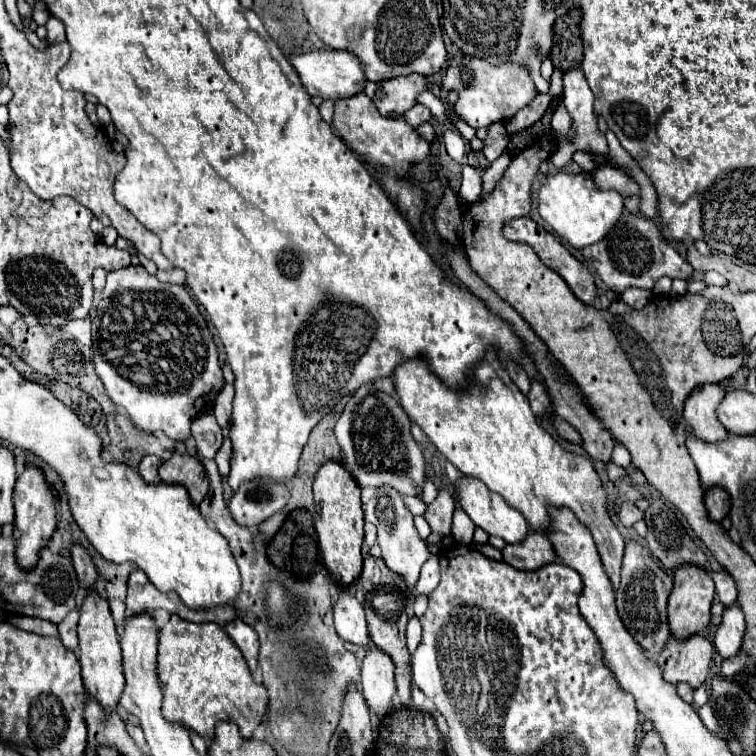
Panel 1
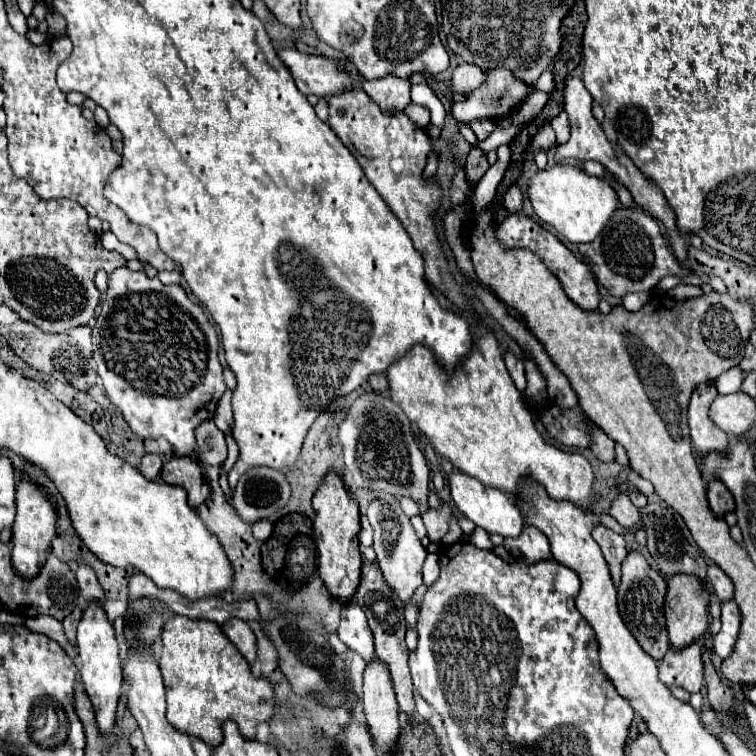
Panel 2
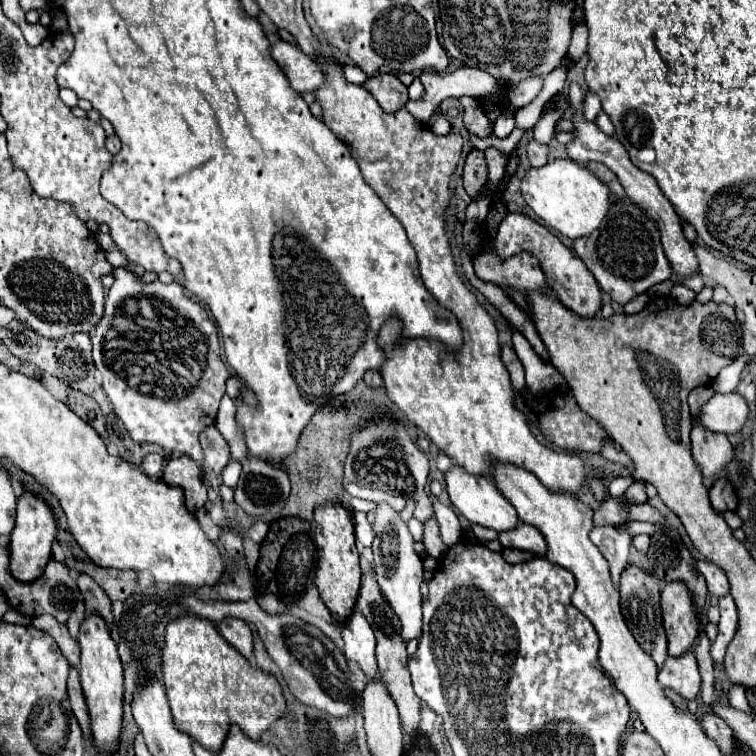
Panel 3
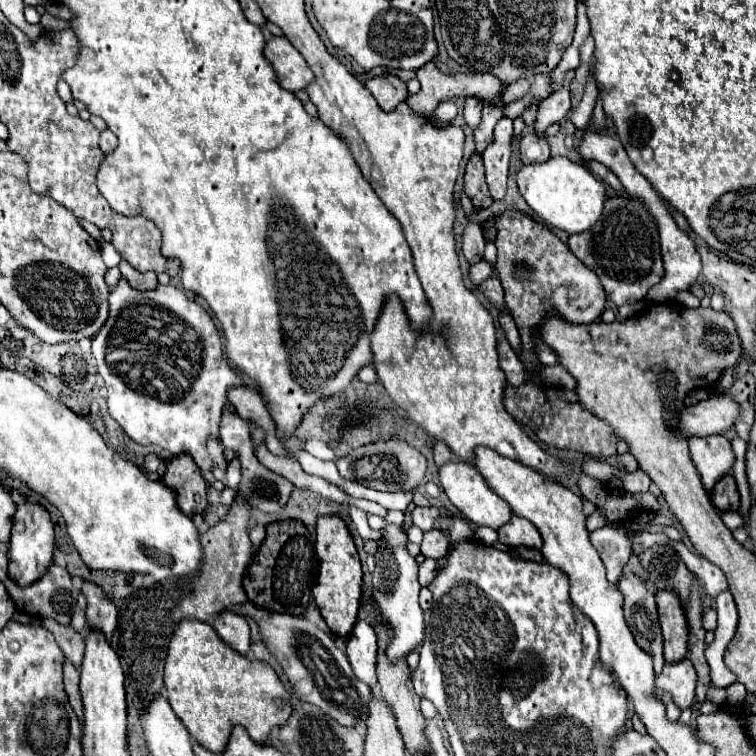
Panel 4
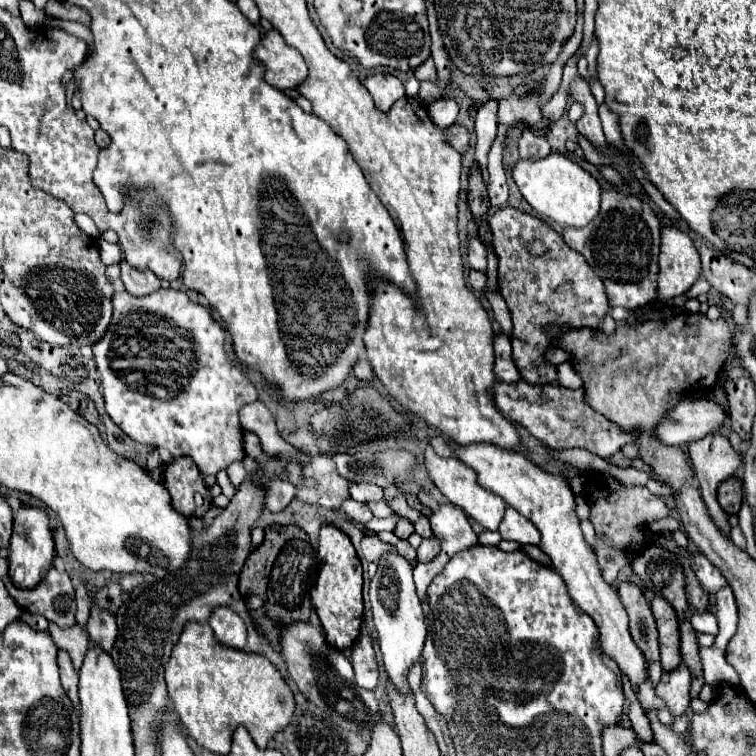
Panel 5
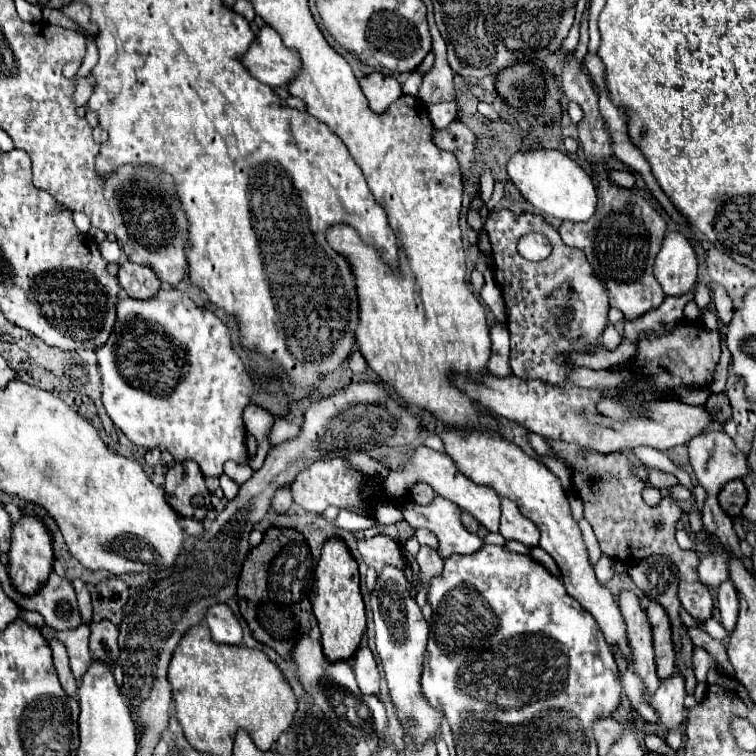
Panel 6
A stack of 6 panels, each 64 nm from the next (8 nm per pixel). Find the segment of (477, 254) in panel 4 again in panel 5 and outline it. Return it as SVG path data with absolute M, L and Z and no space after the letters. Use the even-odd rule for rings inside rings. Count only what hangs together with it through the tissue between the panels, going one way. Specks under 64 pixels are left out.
M474 234L468 240L468 264L474 270L486 272L486 246L480 242L480 236Z

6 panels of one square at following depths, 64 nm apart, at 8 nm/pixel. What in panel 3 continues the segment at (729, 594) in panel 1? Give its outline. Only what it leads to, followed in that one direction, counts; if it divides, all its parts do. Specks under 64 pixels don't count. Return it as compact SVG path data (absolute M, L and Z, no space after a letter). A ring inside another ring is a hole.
M696 562L696 568L704 574L706 578L706 584L708 584L708 590L714 594L714 596L726 596L730 592L730 584L728 584L728 578L726 574L716 568L716 564L710 564L710 562Z

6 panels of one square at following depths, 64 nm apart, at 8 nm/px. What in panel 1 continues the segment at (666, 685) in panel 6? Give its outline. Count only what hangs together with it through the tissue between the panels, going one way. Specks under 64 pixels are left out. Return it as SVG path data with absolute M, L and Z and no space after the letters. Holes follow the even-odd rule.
M670 634L658 656L658 666L668 682L688 682L690 686L698 688L710 672L714 652L712 642L702 634L692 634L688 638L676 638Z

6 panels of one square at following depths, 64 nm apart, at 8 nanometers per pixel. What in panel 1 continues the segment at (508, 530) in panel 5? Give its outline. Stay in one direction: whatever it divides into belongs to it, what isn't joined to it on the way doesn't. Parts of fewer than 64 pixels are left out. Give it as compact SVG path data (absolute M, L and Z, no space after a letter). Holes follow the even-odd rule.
M530 530L524 542L508 544L502 550L502 558L506 564L514 566L516 570L538 570L546 564L556 562L556 552L546 536Z

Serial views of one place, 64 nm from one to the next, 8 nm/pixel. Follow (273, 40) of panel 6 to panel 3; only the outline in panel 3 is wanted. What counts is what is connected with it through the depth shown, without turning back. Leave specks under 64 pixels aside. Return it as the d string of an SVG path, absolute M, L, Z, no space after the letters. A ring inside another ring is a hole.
M278 42L276 46L272 46L272 58L278 62L278 66L282 66L292 88L300 94L314 94L314 90L322 88L326 82L326 74L320 70L320 66L300 48L288 42Z

